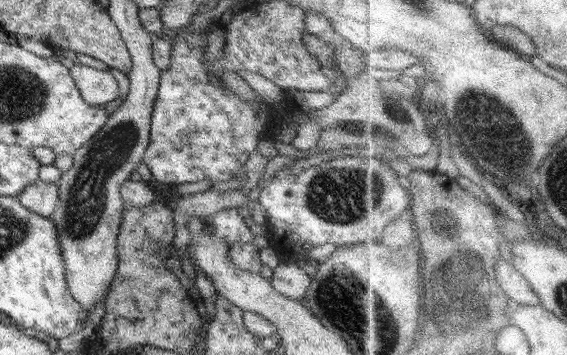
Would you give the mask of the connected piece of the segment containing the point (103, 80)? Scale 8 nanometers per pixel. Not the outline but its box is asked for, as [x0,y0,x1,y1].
[69,65,119,106]

